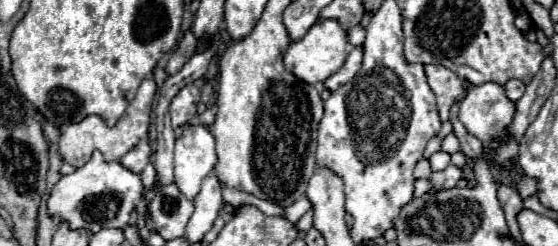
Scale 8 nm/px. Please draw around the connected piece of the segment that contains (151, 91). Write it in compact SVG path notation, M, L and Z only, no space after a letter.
M148 76L140 88L136 98L130 102L130 106L126 108L126 112L122 114L122 118L116 122L116 126L108 126L104 122L104 118L92 114L76 124L70 124L64 128L62 138L60 138L60 154L64 158L64 162L72 164L72 166L84 166L84 162L88 162L88 158L92 156L94 150L100 150L104 154L106 160L120 160L126 152L130 152L140 140L148 138L148 126L150 126L150 112L152 112L152 102L156 96L156 82L152 76Z

